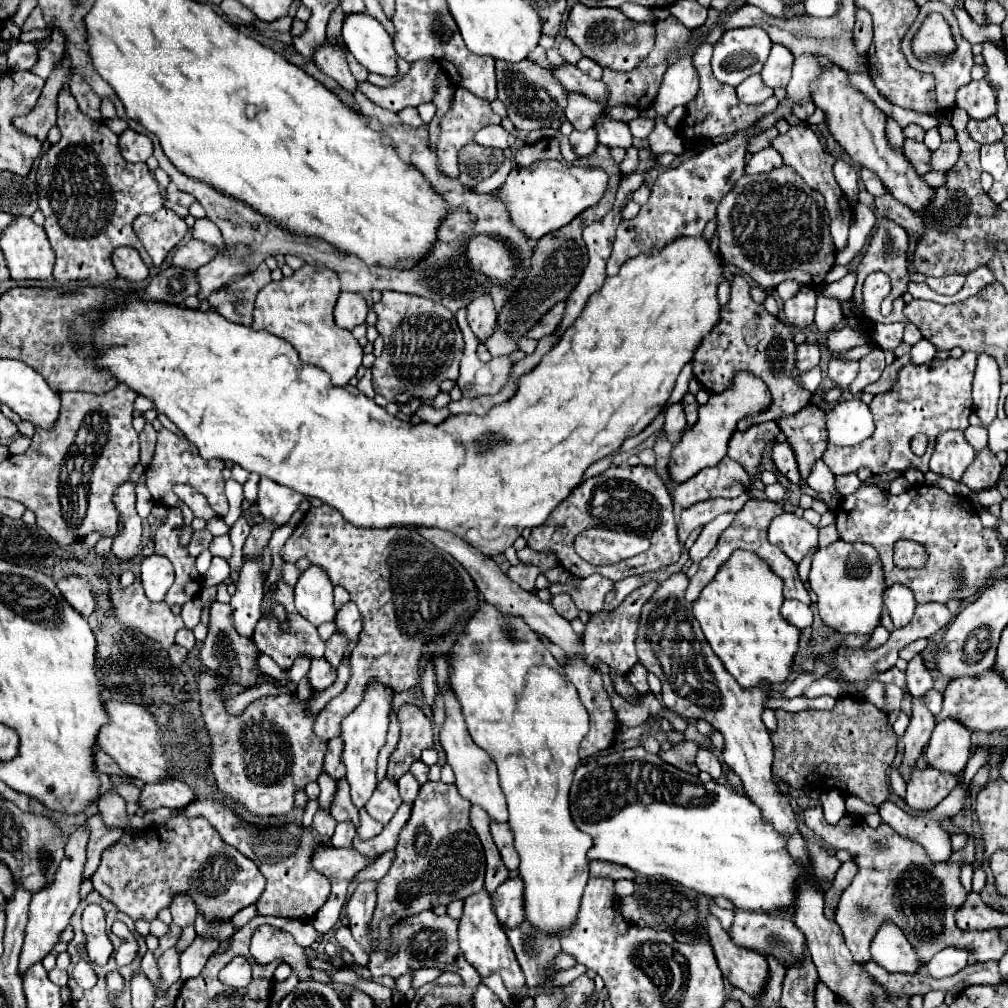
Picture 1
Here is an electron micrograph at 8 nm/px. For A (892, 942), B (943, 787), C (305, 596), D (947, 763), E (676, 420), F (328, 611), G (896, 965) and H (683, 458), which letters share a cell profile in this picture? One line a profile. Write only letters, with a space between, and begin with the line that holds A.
A G
B
C F
D
E
H

